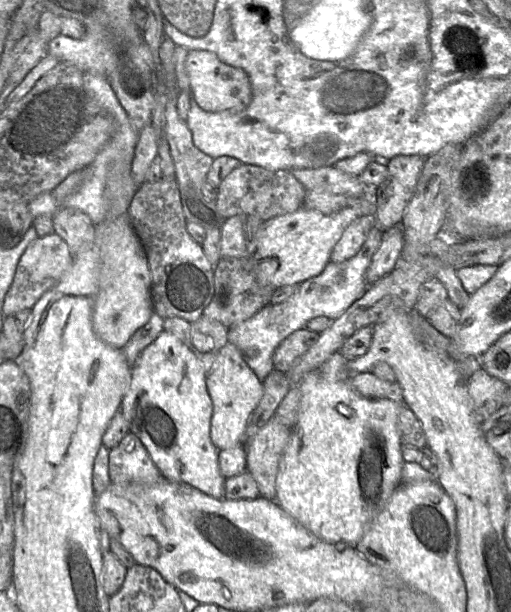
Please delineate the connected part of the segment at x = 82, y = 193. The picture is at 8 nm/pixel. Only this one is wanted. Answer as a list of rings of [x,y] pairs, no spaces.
[[[84,74],[84,86],[94,100],[112,117],[115,117],[118,122],[118,130],[94,161],[88,167],[80,170],[85,172],[81,186],[63,201],[61,206],[83,211],[95,225],[98,225],[110,216],[127,216],[133,196],[138,189],[132,179],[131,168],[139,132],[119,104],[106,76]]]

